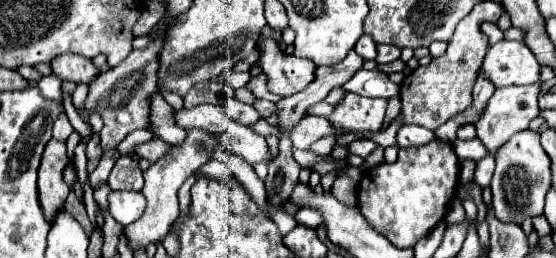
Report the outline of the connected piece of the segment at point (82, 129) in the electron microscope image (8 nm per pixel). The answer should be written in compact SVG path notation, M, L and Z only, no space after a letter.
M63 93L62 96L63 96L63 105L65 108L65 112L74 130L81 137L91 139L93 135L92 127L82 120L81 115L73 106L72 95Z

